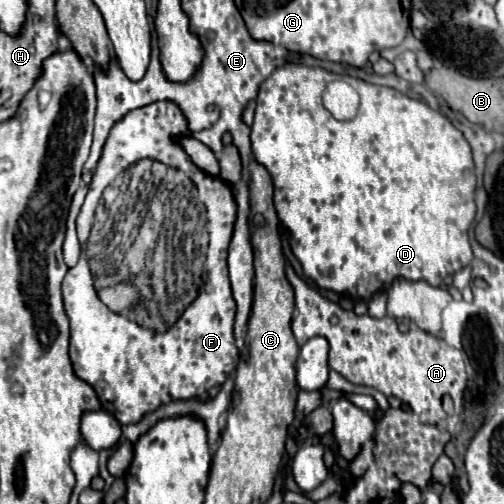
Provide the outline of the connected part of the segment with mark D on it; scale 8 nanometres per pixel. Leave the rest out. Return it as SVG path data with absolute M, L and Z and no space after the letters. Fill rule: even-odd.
M284 64L272 72L272 76L260 86L258 98L256 98L256 116L251 126L250 141L255 160L258 160L266 170L270 172L274 180L274 206L278 212L280 222L286 226L290 232L290 248L294 256L300 260L302 270L308 278L312 278L318 288L332 290L344 296L350 296L352 300L370 300L376 292L386 290L394 280L404 278L404 280L424 280L432 286L442 284L442 280L450 274L460 272L464 266L472 262L472 248L468 240L468 228L476 216L476 204L474 204L474 188L476 188L476 174L474 174L474 162L472 162L472 152L470 146L464 138L464 134L440 112L432 110L426 102L420 102L416 98L408 98L406 94L386 88L386 86L376 86L368 84L360 78L352 78L348 74L334 74L322 68L310 68L304 64ZM332 80L346 80L360 92L360 110L354 120L336 120L330 116L328 110L322 106L322 92L328 82Z

